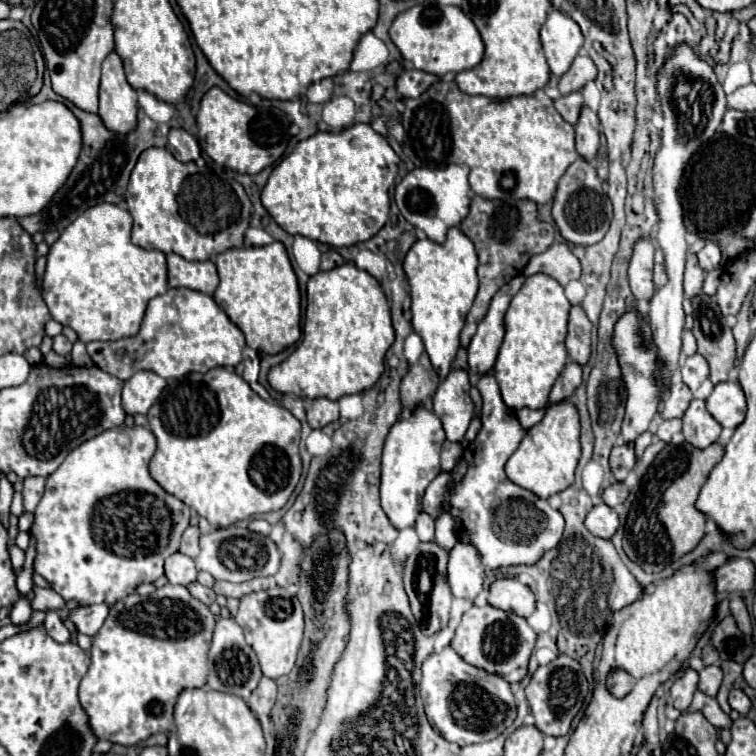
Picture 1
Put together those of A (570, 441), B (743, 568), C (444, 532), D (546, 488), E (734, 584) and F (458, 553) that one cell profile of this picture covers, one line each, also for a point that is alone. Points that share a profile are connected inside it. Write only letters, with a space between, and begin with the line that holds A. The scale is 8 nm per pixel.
A D
B E
C
F

